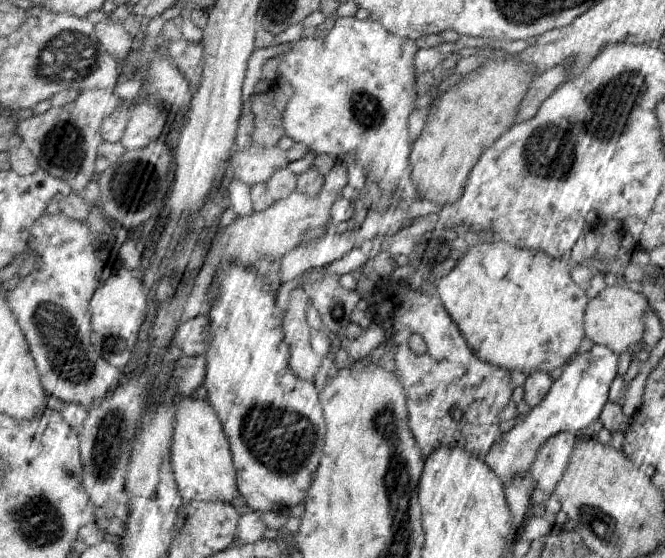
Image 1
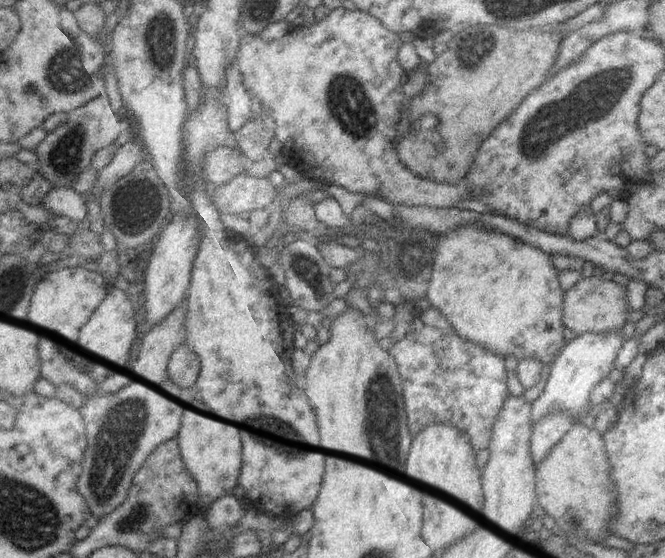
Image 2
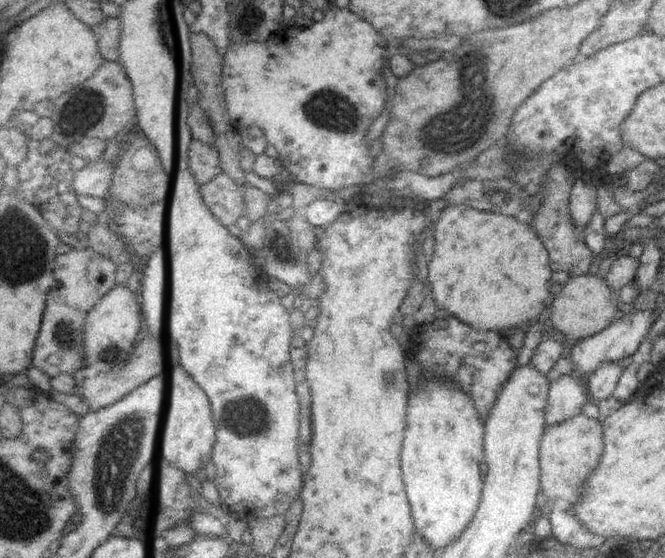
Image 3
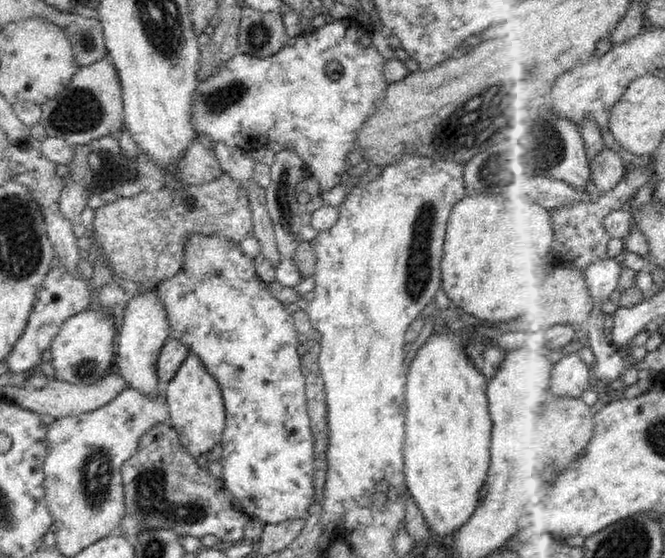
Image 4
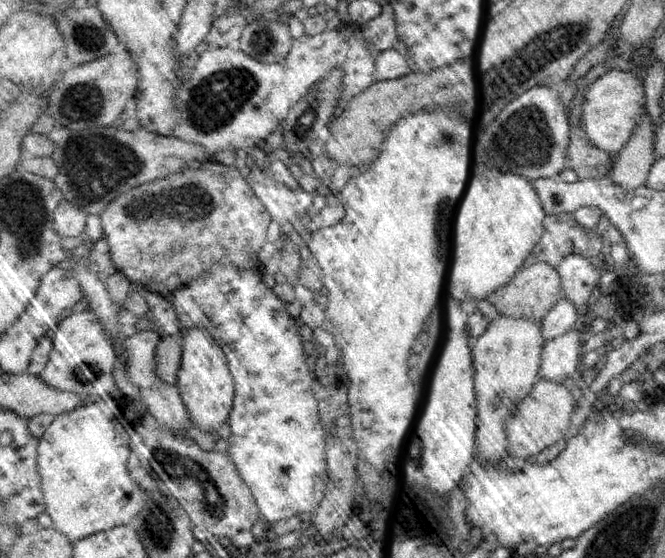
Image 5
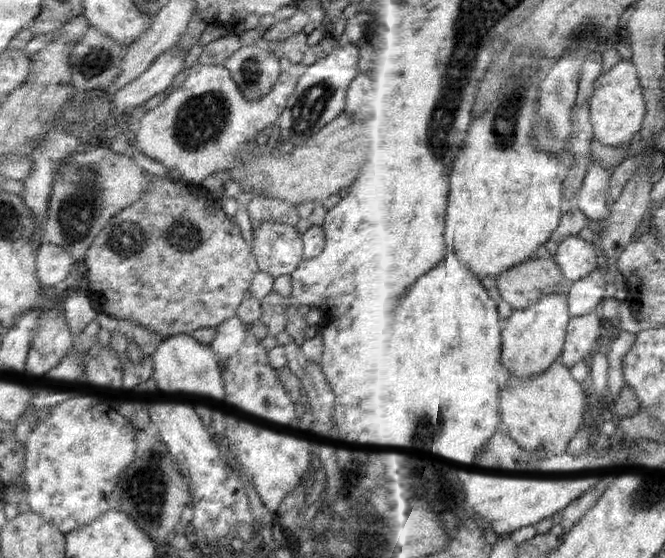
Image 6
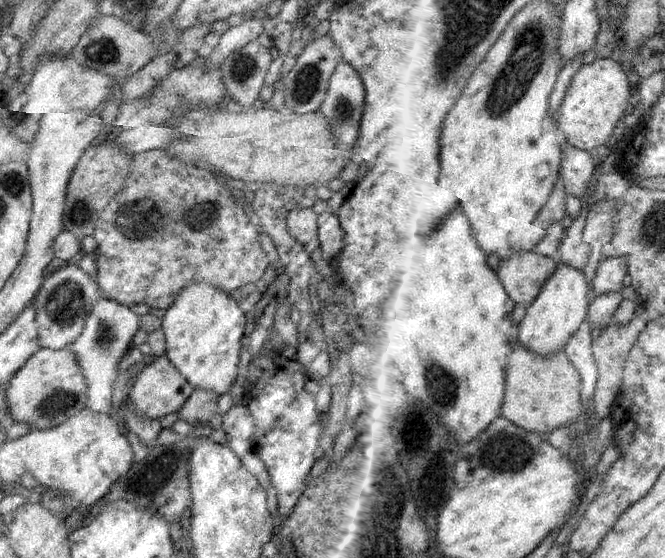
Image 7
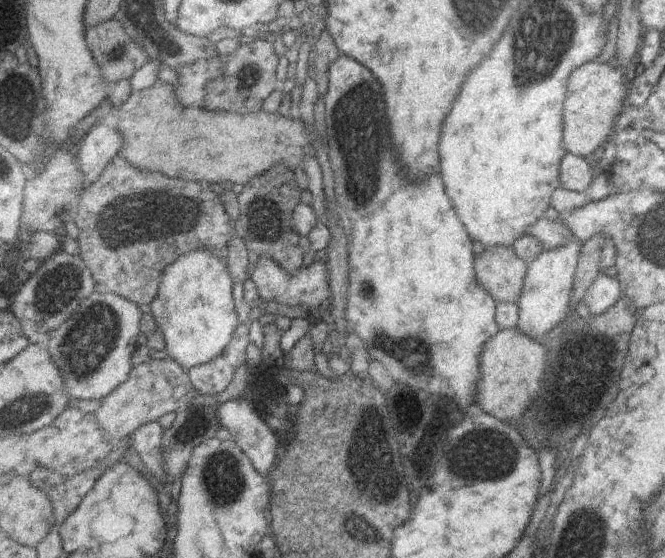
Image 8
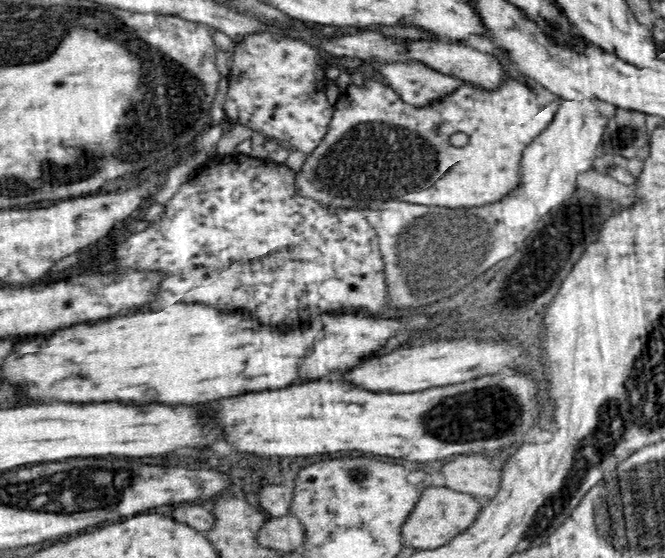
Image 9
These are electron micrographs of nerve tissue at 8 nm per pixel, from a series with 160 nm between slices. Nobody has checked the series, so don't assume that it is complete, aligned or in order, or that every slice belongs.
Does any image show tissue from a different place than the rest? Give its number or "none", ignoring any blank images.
9

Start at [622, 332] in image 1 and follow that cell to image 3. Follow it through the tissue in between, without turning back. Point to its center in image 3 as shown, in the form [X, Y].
[587, 306]

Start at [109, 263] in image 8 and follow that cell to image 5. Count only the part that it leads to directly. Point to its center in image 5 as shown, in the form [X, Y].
[165, 234]

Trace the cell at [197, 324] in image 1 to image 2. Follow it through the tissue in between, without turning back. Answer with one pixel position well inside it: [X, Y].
[185, 368]

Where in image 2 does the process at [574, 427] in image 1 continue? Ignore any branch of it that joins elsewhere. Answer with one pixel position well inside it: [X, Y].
[584, 362]

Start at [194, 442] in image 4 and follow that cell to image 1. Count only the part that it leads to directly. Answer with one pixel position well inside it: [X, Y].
[203, 457]

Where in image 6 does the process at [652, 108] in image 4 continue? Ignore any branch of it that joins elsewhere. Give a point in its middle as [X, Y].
[618, 109]

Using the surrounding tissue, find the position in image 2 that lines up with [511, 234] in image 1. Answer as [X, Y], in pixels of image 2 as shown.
[502, 231]

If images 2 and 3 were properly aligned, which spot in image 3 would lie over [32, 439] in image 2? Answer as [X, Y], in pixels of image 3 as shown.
[35, 438]

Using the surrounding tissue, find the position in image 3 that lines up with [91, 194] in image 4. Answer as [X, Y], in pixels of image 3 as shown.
[100, 188]

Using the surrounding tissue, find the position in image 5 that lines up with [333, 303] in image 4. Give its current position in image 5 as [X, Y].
[347, 300]

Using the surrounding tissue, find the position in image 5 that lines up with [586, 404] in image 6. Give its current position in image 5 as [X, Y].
[573, 402]

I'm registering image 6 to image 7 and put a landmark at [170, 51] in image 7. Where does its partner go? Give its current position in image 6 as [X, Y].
[179, 67]

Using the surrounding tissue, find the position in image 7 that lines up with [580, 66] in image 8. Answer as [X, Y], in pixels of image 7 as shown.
[571, 59]

